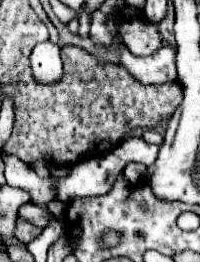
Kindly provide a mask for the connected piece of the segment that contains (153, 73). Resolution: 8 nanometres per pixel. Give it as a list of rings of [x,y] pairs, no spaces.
[[[121,44],[121,64],[145,85],[177,82],[175,50],[171,46],[163,46],[153,56],[137,58]]]

